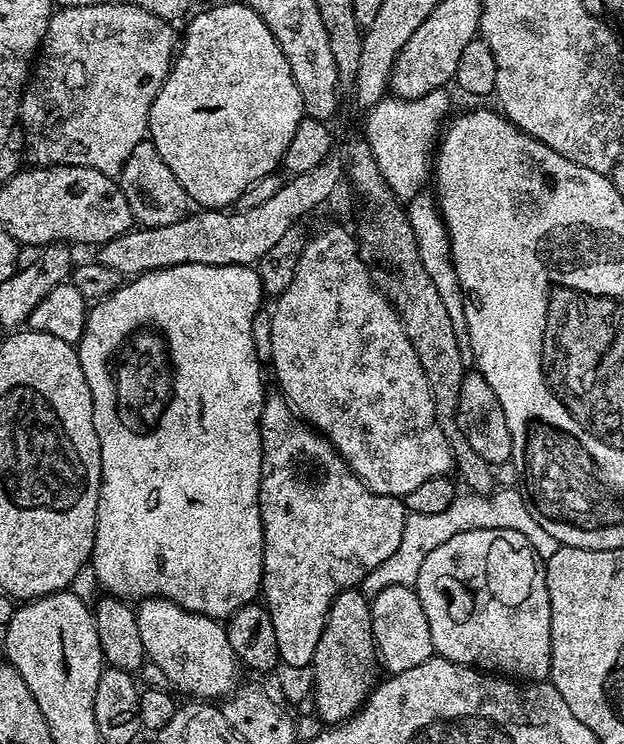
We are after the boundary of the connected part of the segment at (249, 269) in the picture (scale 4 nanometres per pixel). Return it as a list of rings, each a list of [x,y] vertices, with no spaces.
[[[172,265],[169,268],[154,269],[142,272],[135,278],[121,284],[114,294],[104,300],[97,300],[88,309],[88,318],[84,321],[84,332],[80,335],[78,351],[82,362],[82,374],[86,374],[86,386],[90,386],[90,398],[94,410],[94,430],[98,434],[100,443],[100,457],[102,458],[102,474],[100,475],[100,497],[98,498],[98,514],[96,515],[96,533],[92,547],[92,564],[97,574],[99,587],[109,596],[117,597],[129,602],[139,602],[145,598],[159,598],[172,600],[191,612],[209,616],[211,620],[227,621],[239,608],[253,603],[261,595],[264,582],[264,531],[260,517],[260,475],[262,474],[262,438],[260,437],[260,415],[264,409],[266,391],[264,380],[260,377],[260,364],[256,361],[256,340],[252,337],[252,327],[256,324],[256,311],[260,308],[260,300],[264,296],[264,287],[260,284],[260,274],[255,267],[249,265]]]

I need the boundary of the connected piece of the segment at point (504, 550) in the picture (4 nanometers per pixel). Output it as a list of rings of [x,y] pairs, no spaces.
[[[509,528],[467,531],[438,546],[438,550],[433,550],[426,557],[426,562],[422,562],[422,570],[414,585],[422,602],[422,610],[426,610],[426,622],[430,622],[430,638],[435,655],[516,682],[547,681],[552,675],[552,647],[545,567],[529,540]]]

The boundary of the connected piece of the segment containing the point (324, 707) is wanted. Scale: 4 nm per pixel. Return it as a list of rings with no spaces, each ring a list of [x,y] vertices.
[[[359,587],[348,588],[334,598],[334,602],[326,614],[322,638],[318,638],[318,650],[314,650],[311,666],[315,684],[316,712],[325,720],[325,725],[343,724],[345,720],[355,716],[378,683],[378,675],[376,676],[378,657],[372,633],[372,606],[369,597],[365,596]]]

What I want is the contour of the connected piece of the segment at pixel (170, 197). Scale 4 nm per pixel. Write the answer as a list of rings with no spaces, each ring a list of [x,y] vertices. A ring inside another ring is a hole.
[[[145,138],[141,144],[134,146],[130,158],[126,158],[124,168],[119,174],[118,183],[126,194],[126,202],[130,202],[132,219],[137,225],[146,228],[170,226],[190,212],[186,190],[182,190],[174,170],[170,170],[170,166],[162,162],[162,154],[158,154],[151,139]]]

